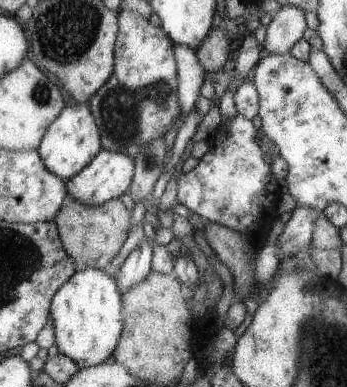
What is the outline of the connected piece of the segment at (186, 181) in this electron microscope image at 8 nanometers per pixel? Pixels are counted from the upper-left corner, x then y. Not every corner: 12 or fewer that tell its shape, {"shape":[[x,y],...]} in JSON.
{"shape":[[221,121],[175,201],[264,245],[280,191],[252,121]]}

